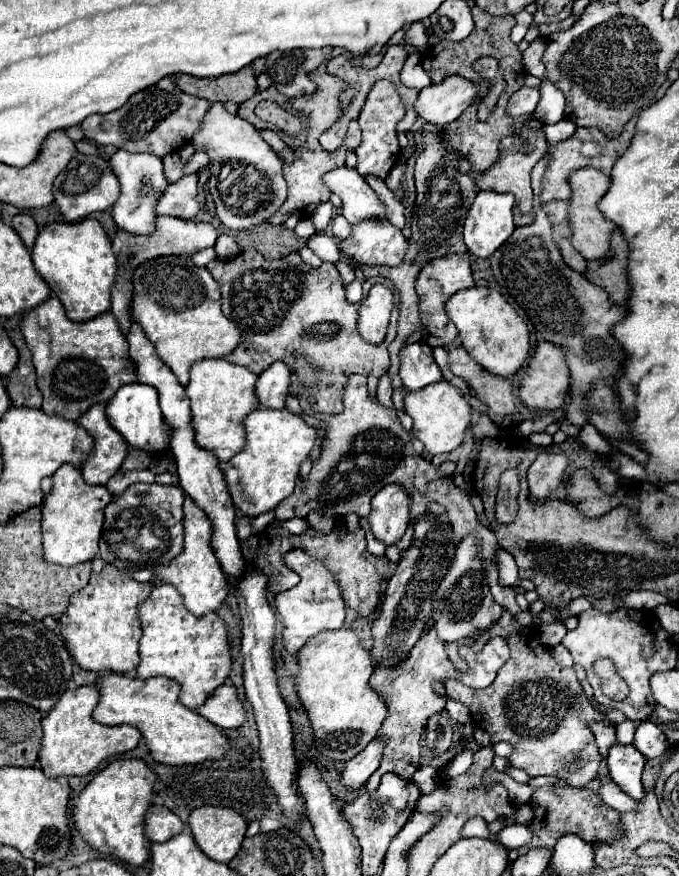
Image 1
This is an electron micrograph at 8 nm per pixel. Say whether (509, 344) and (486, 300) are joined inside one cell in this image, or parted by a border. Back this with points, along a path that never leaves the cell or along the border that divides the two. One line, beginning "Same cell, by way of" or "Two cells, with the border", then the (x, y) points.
Same cell, by way of (499, 321)

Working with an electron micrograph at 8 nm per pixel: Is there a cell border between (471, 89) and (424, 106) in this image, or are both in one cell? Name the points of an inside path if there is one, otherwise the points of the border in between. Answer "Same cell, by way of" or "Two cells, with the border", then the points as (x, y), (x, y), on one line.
Same cell, by way of (448, 99)

